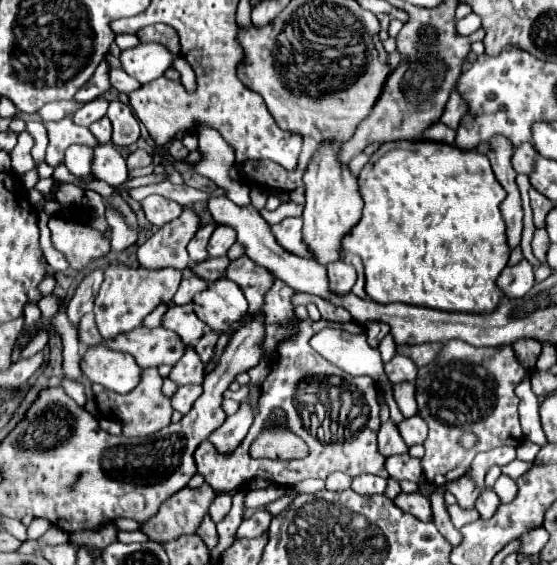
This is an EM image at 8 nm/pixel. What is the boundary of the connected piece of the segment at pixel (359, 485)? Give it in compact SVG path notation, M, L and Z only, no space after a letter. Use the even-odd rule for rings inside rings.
M358 475L352 481L352 489L360 495L372 495L372 493L384 493L386 491L386 479L374 477L374 475Z

